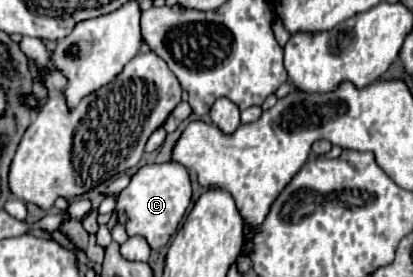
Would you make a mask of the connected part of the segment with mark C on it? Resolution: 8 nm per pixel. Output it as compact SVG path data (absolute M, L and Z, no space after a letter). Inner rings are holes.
M176 162L162 164L146 164L138 168L138 172L130 178L130 184L116 198L116 216L118 224L122 224L128 236L146 238L152 250L168 244L172 234L178 230L188 206L192 200L192 186L188 178L188 170Z

